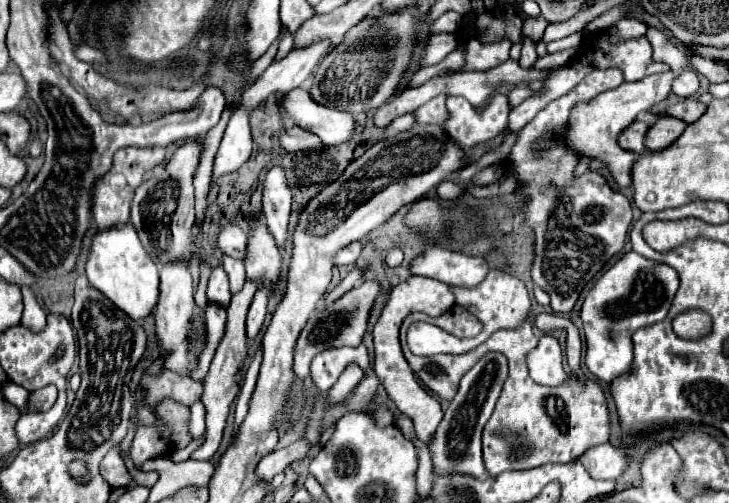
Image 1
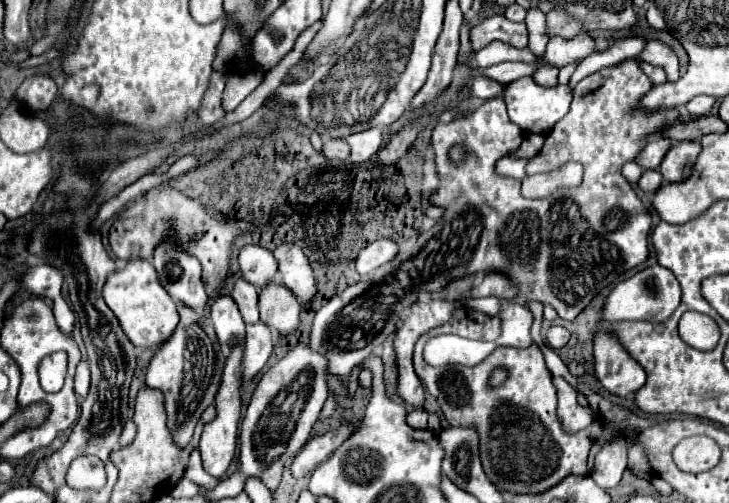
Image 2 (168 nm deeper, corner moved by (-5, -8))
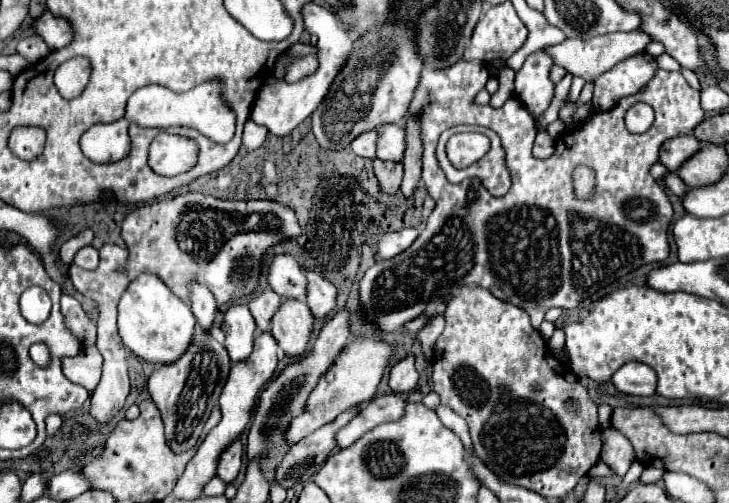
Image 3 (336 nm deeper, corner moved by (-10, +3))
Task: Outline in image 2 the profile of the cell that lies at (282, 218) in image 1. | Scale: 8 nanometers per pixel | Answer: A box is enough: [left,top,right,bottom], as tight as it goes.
[274,243,316,303]

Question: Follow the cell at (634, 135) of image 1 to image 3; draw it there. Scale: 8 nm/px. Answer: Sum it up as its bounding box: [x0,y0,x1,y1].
[661,136,703,172]

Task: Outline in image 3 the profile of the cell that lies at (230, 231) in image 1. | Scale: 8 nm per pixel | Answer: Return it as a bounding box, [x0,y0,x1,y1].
[269,254,307,300]

